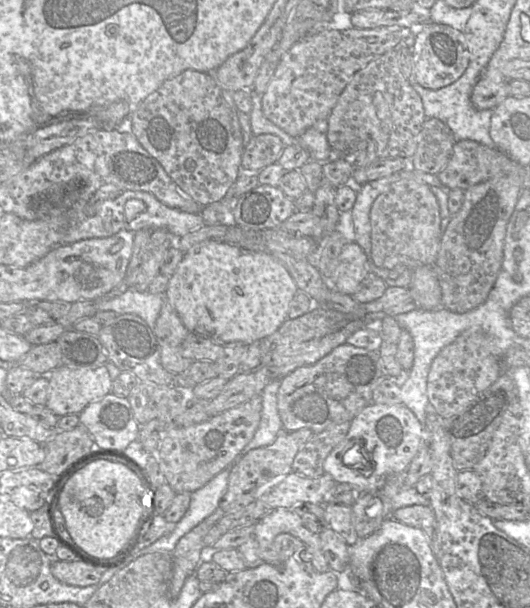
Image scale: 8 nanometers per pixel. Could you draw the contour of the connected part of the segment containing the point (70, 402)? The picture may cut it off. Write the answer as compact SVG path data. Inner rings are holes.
M59 365L47 377L49 394L46 406L59 417L80 414L90 403L110 393L113 382L105 365L94 368L71 368Z

